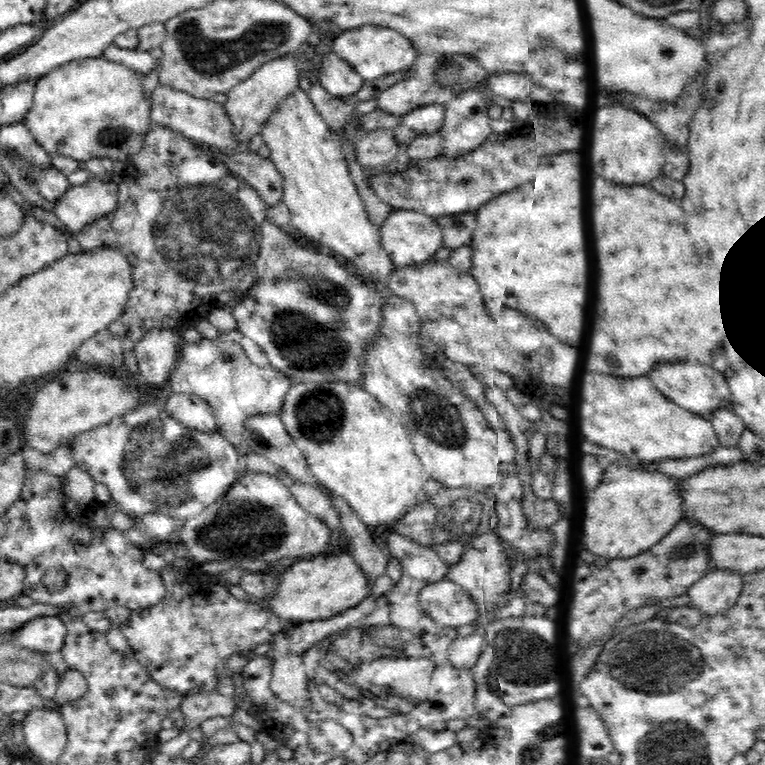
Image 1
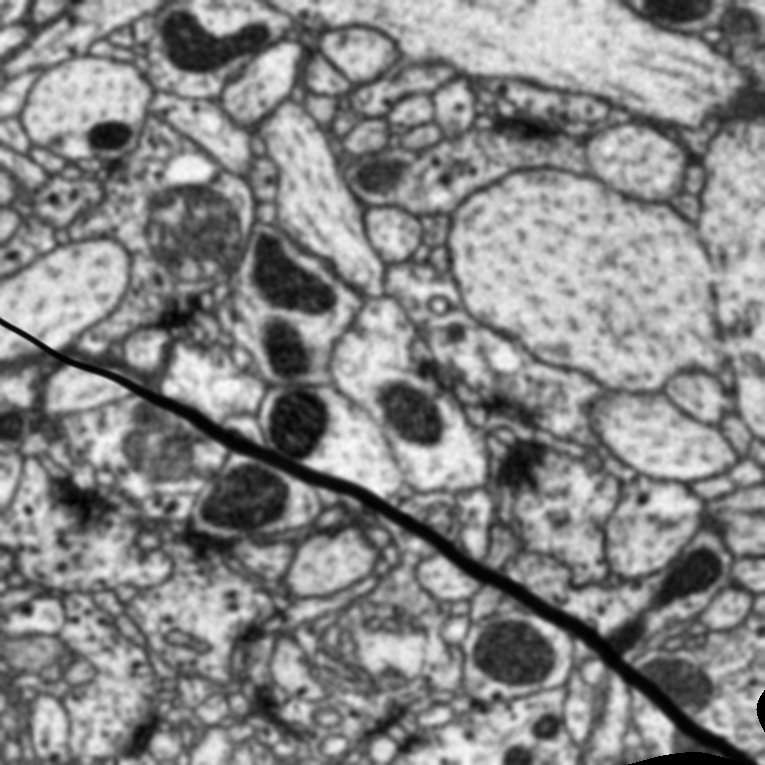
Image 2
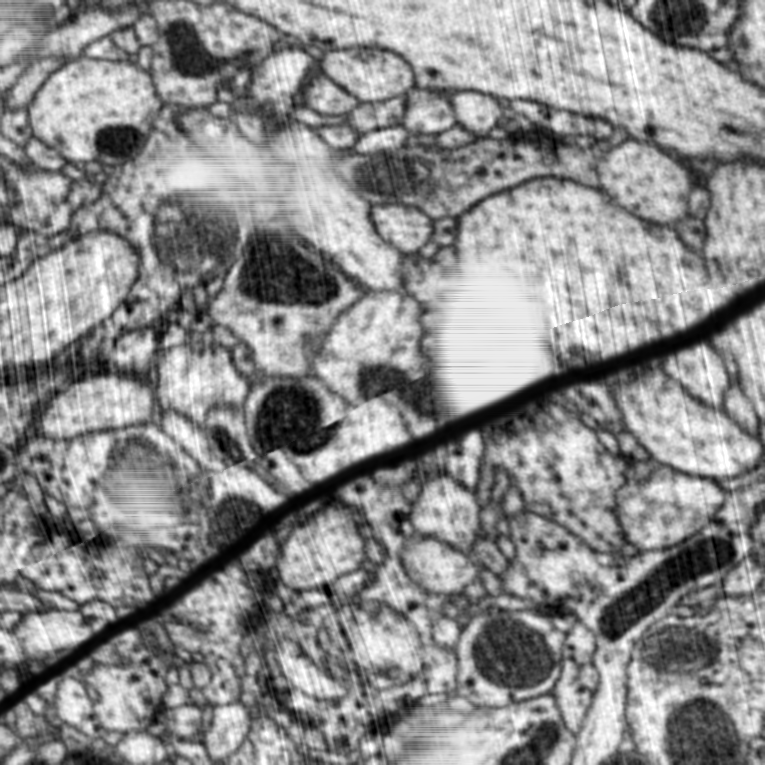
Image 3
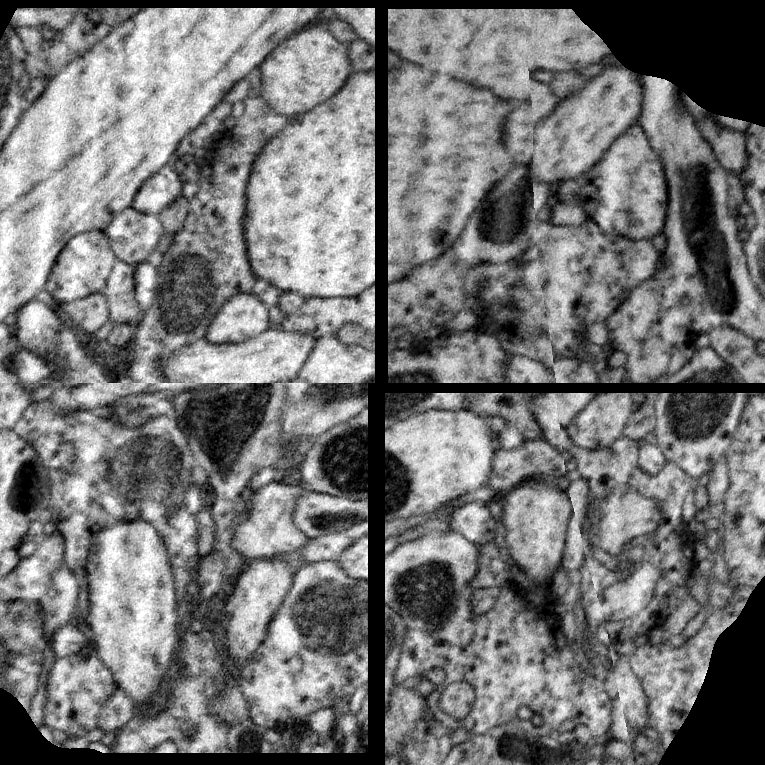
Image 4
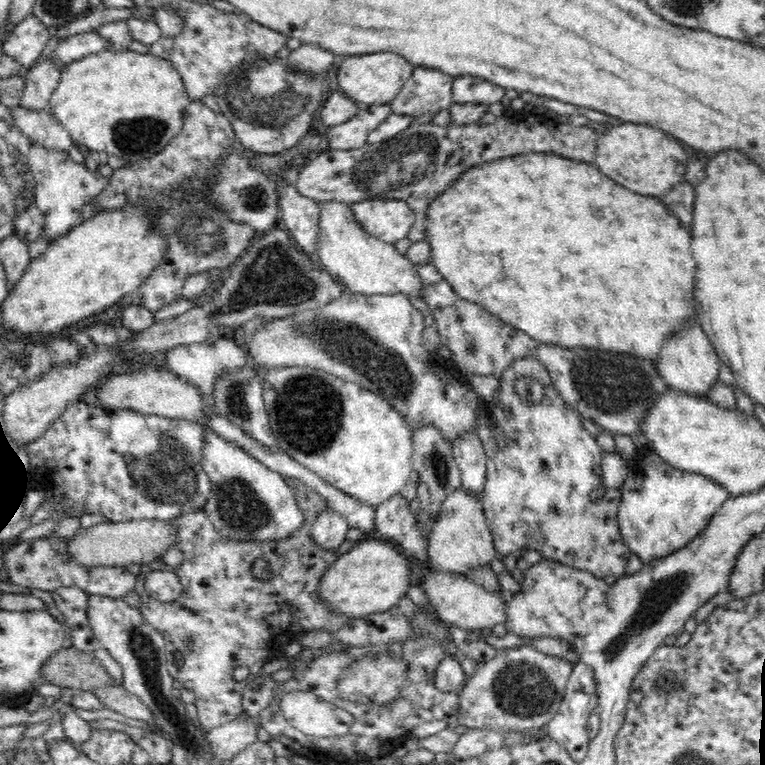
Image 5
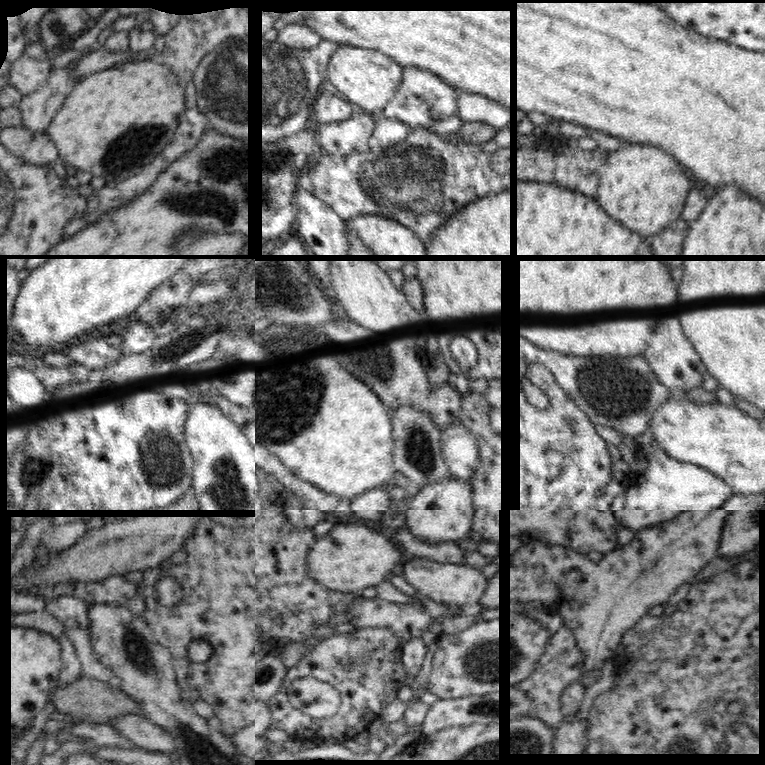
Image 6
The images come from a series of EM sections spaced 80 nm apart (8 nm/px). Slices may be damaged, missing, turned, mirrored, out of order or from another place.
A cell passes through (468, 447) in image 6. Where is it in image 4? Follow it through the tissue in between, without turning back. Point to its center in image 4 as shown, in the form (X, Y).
(528, 374)

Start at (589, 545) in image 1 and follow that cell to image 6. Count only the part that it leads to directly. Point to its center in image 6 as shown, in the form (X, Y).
(664, 501)

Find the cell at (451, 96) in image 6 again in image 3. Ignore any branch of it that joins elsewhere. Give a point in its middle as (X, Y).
(430, 114)

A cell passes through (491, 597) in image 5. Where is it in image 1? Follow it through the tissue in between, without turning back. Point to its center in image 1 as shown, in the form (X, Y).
(449, 605)

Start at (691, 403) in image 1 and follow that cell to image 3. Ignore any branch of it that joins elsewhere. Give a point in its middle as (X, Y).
(698, 368)

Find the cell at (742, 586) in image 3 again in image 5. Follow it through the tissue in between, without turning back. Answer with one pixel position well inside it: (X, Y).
(747, 581)

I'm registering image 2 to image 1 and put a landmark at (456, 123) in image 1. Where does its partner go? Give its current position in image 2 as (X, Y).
(440, 118)

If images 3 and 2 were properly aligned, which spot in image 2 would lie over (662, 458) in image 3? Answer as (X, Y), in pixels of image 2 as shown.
(652, 469)

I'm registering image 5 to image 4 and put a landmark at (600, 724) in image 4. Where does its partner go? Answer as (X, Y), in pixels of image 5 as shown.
(203, 723)

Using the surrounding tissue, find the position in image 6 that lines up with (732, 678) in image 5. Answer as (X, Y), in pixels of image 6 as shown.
(722, 646)

